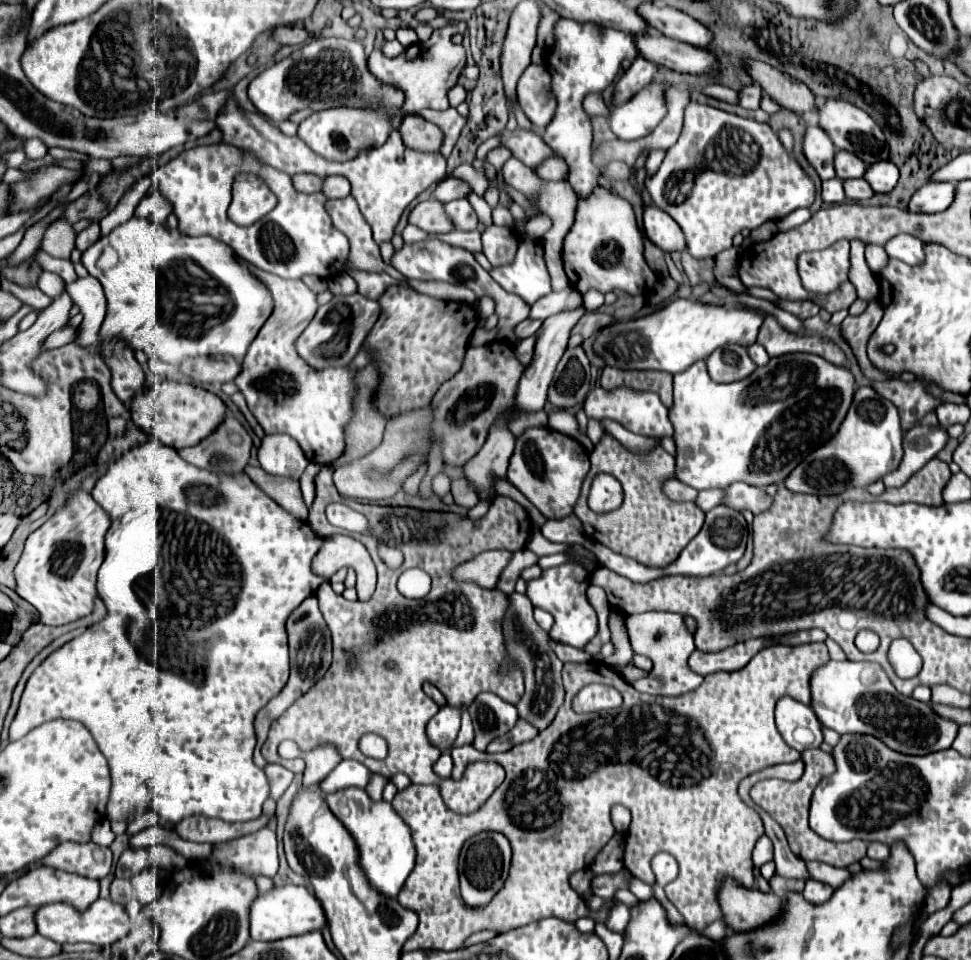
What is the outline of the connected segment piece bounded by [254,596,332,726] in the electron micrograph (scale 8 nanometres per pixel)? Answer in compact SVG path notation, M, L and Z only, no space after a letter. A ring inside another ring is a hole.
M310 596L296 610L292 610L292 614L288 616L288 622L286 622L288 646L290 646L290 680L284 686L284 690L276 698L272 698L256 714L254 726L270 726L284 710L288 710L288 706L292 702L296 702L296 698L306 694L326 674L326 670L328 670L328 666L332 662L332 646L326 646L326 634L322 630L318 630L318 628L328 628L328 626L326 626L326 622L322 618L316 596Z

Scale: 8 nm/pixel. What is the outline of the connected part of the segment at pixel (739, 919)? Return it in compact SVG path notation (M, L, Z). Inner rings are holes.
M724 878L718 890L718 904L724 922L732 932L746 932L774 920L782 910L782 900L774 892L738 886L736 880Z

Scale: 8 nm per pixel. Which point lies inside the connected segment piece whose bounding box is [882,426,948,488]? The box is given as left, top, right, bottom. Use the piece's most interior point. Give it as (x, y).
(921, 443)

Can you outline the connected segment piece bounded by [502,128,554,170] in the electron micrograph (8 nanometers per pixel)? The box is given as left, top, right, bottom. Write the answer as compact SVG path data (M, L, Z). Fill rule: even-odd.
M516 128L514 132L504 130L502 144L508 146L520 162L534 170L536 166L540 166L540 162L544 162L544 158L548 158L548 154L554 154L554 150L548 148L548 144L536 132L522 128Z

